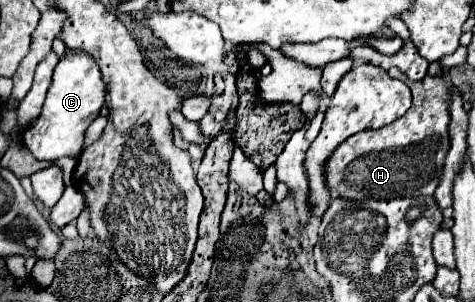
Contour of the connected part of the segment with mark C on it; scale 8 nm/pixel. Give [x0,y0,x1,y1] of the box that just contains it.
[22,51,106,161]

